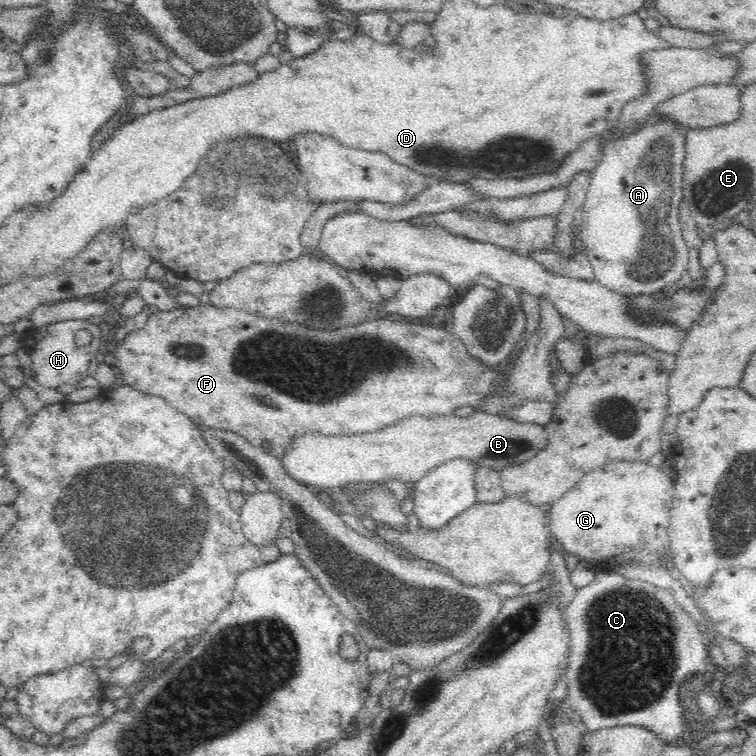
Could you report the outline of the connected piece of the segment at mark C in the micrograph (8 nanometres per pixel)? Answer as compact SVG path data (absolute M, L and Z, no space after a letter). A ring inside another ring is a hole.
M598 571L591 583L577 589L566 607L566 614L572 634L568 650L570 662L564 679L567 698L586 732L634 725L650 729L666 744L675 744L685 738L687 722L680 698L680 684L690 676L712 671L714 666L708 649L710 639L700 633L692 617L674 601L672 591L622 576L620 572Z

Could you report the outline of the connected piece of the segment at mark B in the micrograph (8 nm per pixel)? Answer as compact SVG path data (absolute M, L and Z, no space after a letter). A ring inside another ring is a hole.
M476 411L468 417L406 417L399 424L391 425L377 432L358 435L324 436L321 433L307 433L295 437L293 448L282 458L281 463L288 475L302 485L316 488L343 487L349 483L372 483L386 480L402 480L418 483L430 470L455 459L466 459L479 467L491 466L500 471L508 466L520 465L534 459L540 450L549 446L545 427L534 422L517 422L510 417L486 415Z

